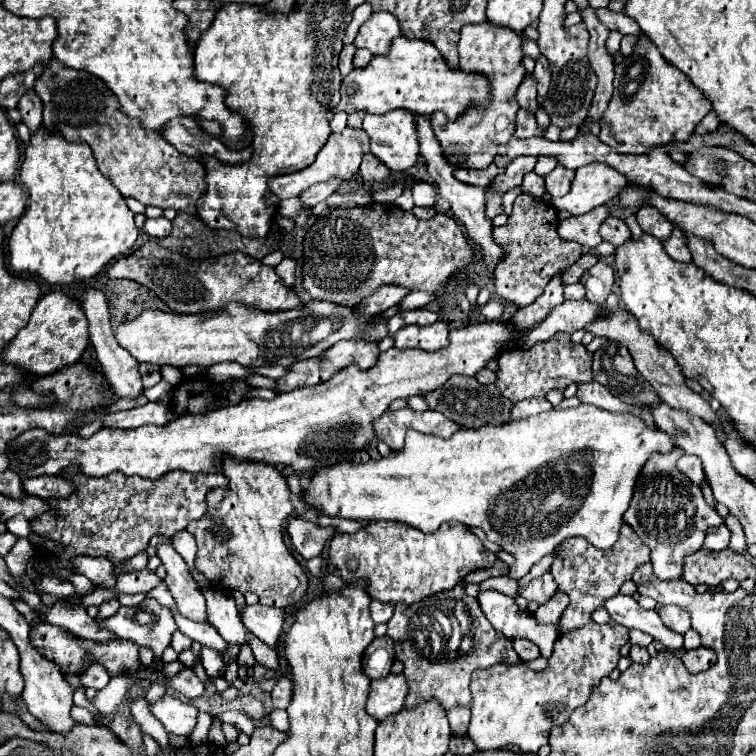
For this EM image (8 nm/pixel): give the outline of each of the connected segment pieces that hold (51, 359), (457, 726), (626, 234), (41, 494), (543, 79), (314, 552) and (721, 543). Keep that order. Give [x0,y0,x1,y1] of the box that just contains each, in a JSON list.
[[4,290,90,376],[448,706,470,736],[600,216,632,248],[22,476,74,500],[534,56,552,104],[286,518,334,560],[704,524,730,550]]

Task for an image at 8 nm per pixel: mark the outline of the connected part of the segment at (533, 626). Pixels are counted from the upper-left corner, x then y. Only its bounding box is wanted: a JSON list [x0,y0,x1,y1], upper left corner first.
[478,590,558,659]

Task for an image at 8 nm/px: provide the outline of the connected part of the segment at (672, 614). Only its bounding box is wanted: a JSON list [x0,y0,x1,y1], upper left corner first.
[658,606,690,634]

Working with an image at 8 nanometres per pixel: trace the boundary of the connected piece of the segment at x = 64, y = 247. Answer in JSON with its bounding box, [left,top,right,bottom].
[10,126,138,284]

